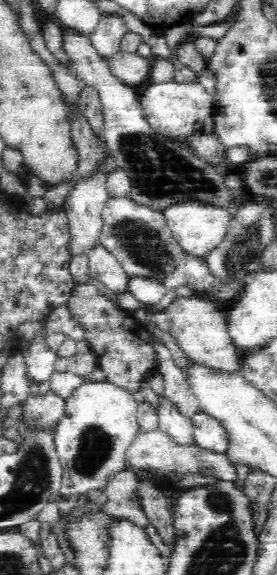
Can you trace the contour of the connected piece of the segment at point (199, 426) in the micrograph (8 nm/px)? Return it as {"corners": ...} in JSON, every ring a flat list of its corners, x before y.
{"corners":[[201,411,192,417,192,421,197,446,223,455,228,447,228,436,221,421]]}

